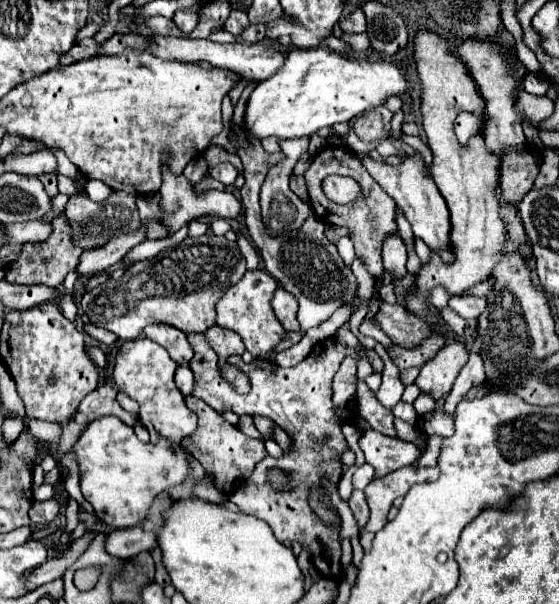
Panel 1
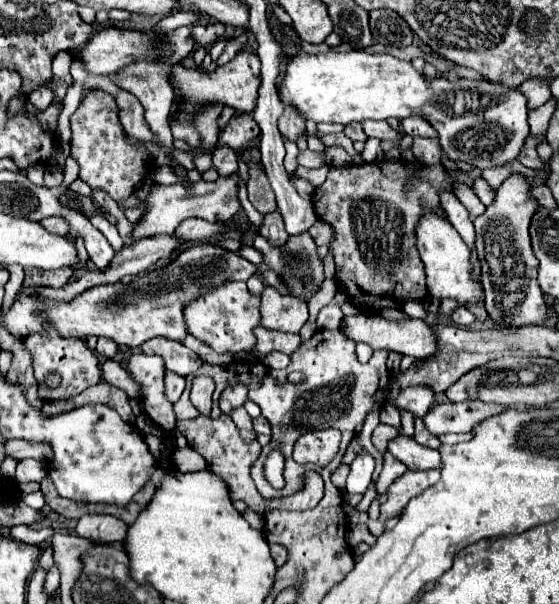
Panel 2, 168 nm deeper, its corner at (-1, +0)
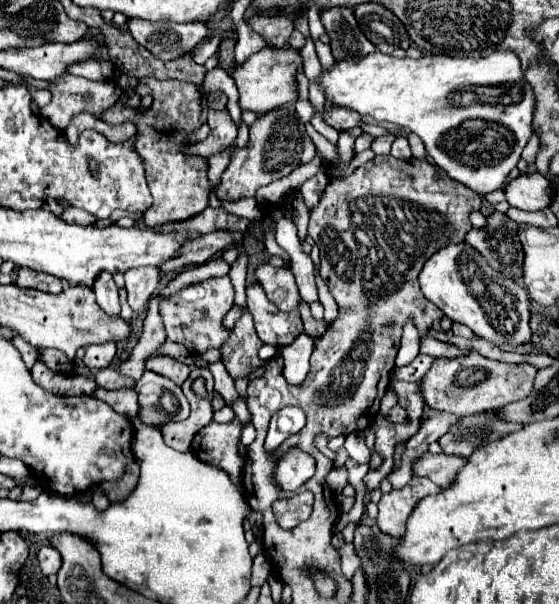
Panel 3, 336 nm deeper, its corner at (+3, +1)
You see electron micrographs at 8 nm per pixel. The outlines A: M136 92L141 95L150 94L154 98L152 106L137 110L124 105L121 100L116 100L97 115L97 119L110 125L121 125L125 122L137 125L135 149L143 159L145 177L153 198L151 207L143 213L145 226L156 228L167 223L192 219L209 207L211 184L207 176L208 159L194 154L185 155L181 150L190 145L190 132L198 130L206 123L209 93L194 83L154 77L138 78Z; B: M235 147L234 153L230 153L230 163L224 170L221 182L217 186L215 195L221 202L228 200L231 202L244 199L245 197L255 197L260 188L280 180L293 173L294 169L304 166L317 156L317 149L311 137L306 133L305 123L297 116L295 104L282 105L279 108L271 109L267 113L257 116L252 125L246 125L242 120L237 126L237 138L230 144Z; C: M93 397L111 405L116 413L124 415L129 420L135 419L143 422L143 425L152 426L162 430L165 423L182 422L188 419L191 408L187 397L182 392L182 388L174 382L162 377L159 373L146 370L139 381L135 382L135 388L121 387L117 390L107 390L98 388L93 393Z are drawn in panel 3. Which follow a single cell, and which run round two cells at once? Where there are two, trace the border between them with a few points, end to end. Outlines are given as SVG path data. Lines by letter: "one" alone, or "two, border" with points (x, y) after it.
A: one
B: two, border (249, 126), (249, 139), (247, 143), (242, 148), (236, 148)
C: two, border (135, 388), (138, 405), (136, 418)

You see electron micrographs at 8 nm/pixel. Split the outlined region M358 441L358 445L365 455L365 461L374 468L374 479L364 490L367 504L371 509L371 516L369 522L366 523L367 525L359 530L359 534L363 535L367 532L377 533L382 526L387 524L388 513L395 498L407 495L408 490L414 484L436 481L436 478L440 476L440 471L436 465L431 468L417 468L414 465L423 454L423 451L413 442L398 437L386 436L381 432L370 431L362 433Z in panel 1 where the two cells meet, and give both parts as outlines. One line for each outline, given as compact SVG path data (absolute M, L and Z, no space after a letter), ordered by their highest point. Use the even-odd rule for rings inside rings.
M366 431L358 441L365 461L374 468L374 478L384 478L403 466L414 465L423 454L413 442L381 432Z
M415 465L403 466L386 474L384 478L374 478L365 488L364 493L370 511L369 522L359 534L377 533L388 522L388 513L395 498L404 497L414 484L434 482L439 478L438 466L417 468Z

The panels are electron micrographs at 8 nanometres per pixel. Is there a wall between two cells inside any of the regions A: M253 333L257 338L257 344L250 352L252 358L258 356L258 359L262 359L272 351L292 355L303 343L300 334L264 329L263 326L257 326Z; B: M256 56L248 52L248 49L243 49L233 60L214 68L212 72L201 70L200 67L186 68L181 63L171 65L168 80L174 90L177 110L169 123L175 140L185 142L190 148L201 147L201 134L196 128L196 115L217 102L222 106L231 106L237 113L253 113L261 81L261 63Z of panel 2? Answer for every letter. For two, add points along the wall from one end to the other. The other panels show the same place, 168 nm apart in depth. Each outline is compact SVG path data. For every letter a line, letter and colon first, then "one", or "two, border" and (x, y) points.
A: one
B: one

